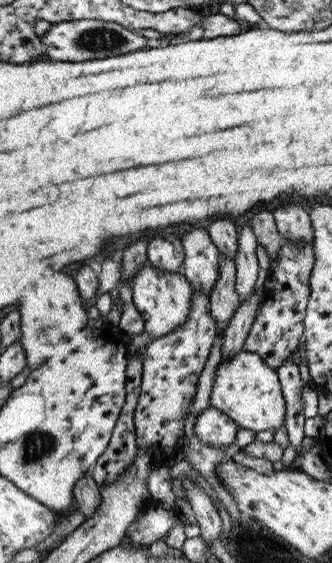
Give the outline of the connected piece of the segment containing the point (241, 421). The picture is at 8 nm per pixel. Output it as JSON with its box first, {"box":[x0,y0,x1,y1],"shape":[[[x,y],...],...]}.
{"box":[209,350,285,433],"shape":[[[244,350],[218,364],[214,372],[209,402],[221,410],[238,428],[257,433],[273,430],[285,421],[285,400],[277,379],[277,372],[262,362],[258,354]]]}

